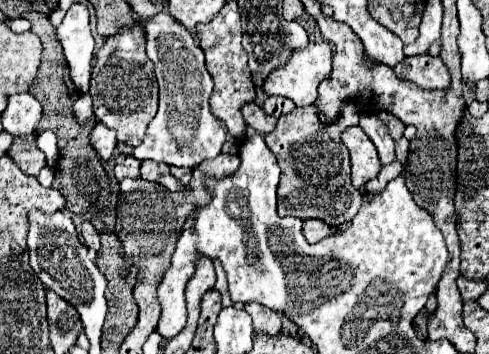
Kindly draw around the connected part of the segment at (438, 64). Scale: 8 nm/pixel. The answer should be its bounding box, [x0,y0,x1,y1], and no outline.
[394,55,450,89]

